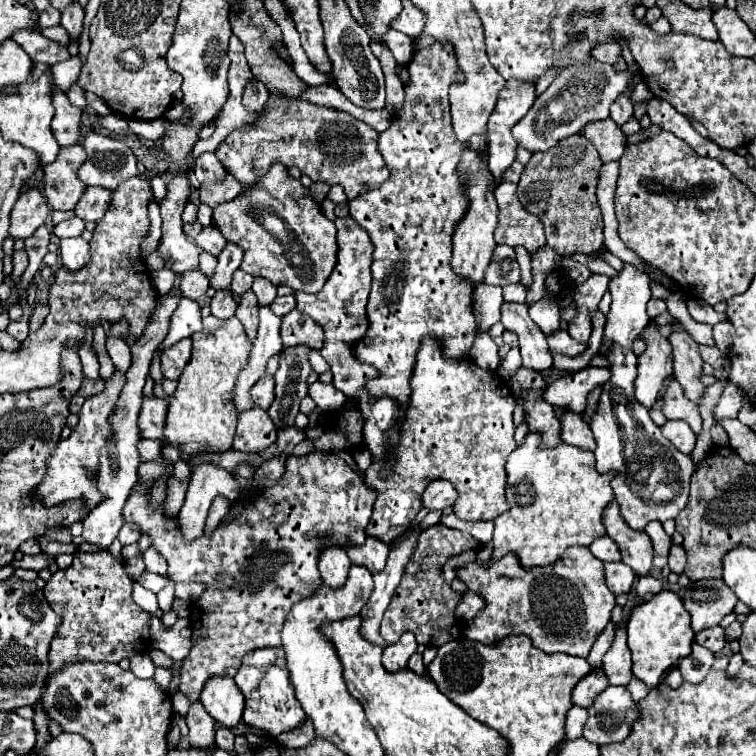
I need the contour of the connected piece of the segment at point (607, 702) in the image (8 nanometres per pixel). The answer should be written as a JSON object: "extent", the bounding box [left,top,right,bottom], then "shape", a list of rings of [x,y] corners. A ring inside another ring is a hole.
{"extent":[584,686,640,746],"shape":[[[608,686],[588,708],[584,738],[598,746],[624,742],[640,710],[626,686]]]}

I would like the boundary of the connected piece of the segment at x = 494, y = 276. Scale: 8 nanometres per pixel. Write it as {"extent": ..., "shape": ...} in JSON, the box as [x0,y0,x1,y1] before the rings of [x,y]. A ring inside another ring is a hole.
{"extent":[484,246,520,286],"shape":[[[496,246],[484,282],[494,286],[506,286],[506,284],[516,284],[518,280],[520,280],[520,266],[516,262],[514,248]]]}

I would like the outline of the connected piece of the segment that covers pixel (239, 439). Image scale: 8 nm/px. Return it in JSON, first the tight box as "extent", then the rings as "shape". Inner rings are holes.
{"extent":[234,408,276,452],"shape":[[[254,408],[238,416],[238,430],[234,436],[234,450],[240,452],[262,452],[276,442],[276,424],[266,410]]]}

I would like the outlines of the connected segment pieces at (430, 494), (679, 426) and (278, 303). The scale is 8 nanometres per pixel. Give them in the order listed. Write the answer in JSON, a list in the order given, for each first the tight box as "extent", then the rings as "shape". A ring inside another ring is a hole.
[{"extent":[422,480,456,512],"shape":[[[436,480],[432,482],[426,492],[422,494],[422,508],[434,512],[434,510],[444,510],[448,506],[454,504],[456,500],[456,490],[454,486],[450,486],[450,482],[446,480]]]},{"extent":[660,420,696,454],"shape":[[[668,420],[660,430],[680,452],[692,454],[694,446],[696,446],[696,434],[690,430],[690,426],[686,426],[686,422]]]},{"extent":[270,294,296,316],"shape":[[[294,294],[278,296],[278,298],[270,304],[270,310],[272,310],[274,314],[278,314],[278,316],[284,316],[284,314],[288,314],[288,312],[294,310],[294,308],[296,308],[296,298],[294,298]]]}]

